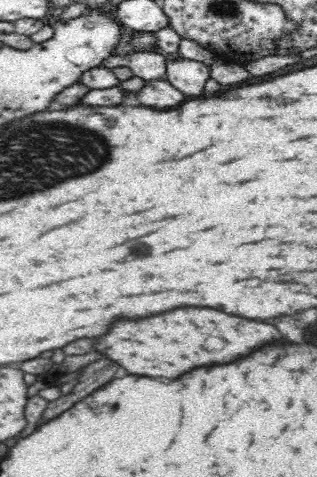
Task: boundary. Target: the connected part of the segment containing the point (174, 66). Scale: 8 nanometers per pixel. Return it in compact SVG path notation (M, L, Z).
M182 55L177 59L166 61L167 79L172 86L182 90L188 96L200 96L204 82L210 78L209 66L203 62L189 60Z

